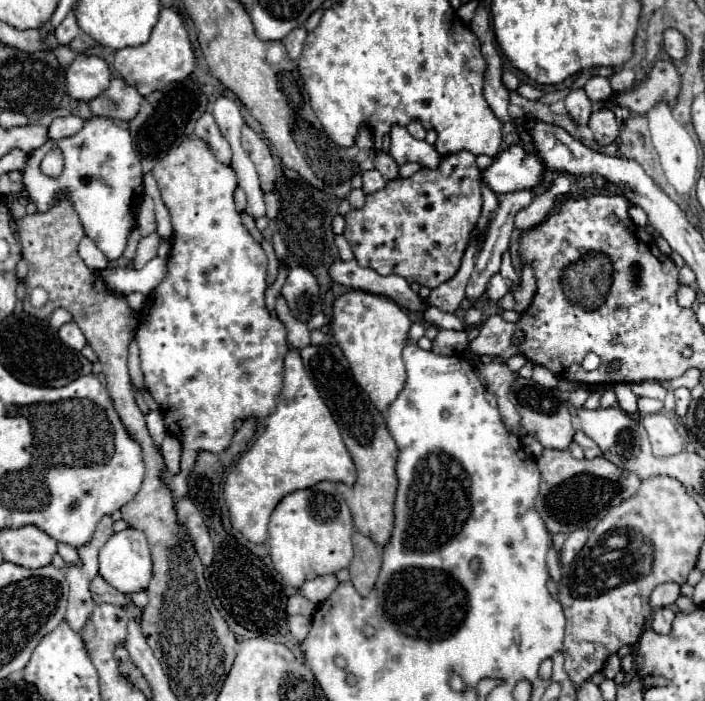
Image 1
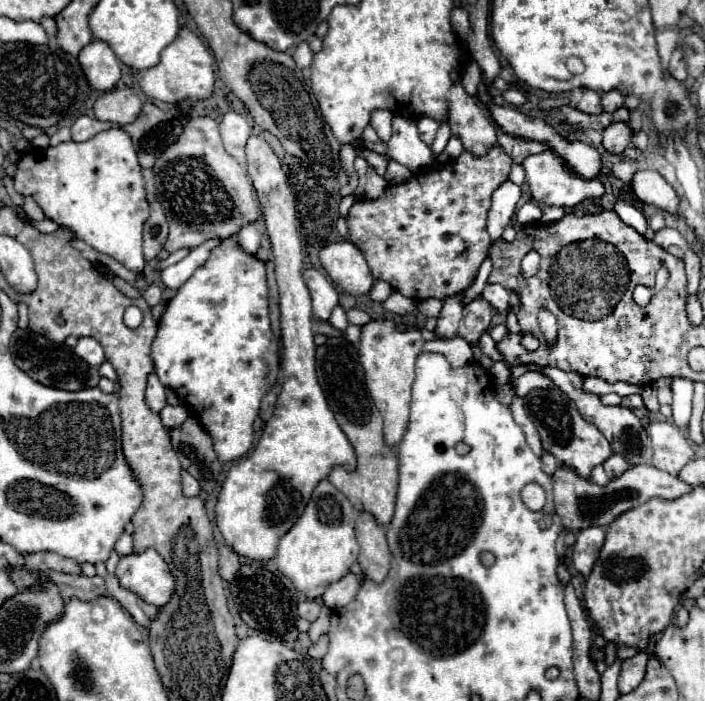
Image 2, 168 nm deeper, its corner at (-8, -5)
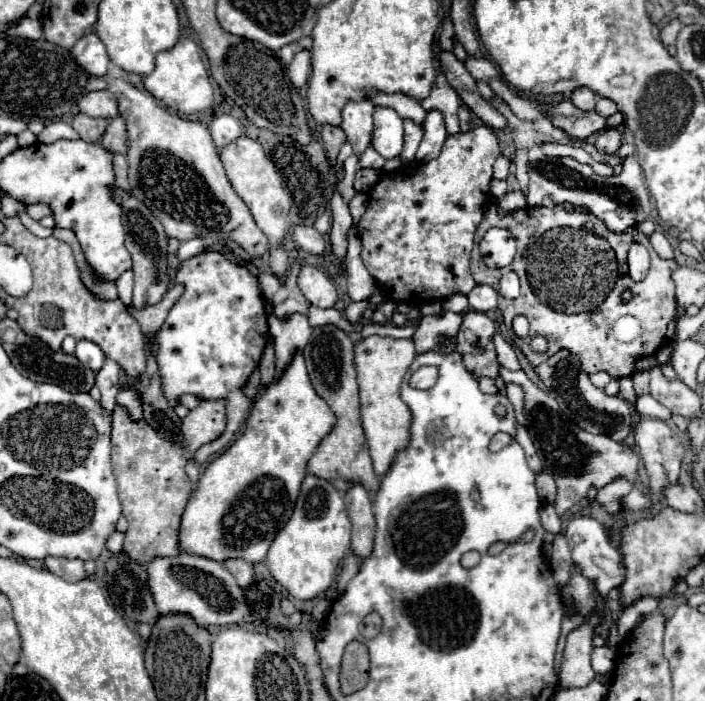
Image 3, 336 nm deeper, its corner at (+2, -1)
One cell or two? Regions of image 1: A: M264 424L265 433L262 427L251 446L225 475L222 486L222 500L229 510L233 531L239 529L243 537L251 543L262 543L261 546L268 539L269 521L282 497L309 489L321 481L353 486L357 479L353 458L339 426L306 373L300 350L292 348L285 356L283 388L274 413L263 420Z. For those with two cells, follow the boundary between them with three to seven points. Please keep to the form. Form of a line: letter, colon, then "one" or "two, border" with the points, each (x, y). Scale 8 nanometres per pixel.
A: one

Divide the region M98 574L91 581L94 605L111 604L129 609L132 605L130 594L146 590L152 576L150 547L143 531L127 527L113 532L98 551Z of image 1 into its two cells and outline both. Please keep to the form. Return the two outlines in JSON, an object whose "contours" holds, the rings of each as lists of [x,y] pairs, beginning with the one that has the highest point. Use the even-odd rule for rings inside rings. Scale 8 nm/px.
{"contours":[[[[133,527],[113,532],[107,542],[99,548],[98,564],[98,575],[121,593],[130,595],[140,590],[146,590],[152,576],[152,560],[145,533]]],[[[98,574],[94,580],[91,581],[90,590],[94,605],[96,606],[109,603],[129,609],[132,605],[130,595],[121,593],[118,589],[114,589],[112,585],[109,585],[109,583],[103,580],[103,577],[100,577]]]]}

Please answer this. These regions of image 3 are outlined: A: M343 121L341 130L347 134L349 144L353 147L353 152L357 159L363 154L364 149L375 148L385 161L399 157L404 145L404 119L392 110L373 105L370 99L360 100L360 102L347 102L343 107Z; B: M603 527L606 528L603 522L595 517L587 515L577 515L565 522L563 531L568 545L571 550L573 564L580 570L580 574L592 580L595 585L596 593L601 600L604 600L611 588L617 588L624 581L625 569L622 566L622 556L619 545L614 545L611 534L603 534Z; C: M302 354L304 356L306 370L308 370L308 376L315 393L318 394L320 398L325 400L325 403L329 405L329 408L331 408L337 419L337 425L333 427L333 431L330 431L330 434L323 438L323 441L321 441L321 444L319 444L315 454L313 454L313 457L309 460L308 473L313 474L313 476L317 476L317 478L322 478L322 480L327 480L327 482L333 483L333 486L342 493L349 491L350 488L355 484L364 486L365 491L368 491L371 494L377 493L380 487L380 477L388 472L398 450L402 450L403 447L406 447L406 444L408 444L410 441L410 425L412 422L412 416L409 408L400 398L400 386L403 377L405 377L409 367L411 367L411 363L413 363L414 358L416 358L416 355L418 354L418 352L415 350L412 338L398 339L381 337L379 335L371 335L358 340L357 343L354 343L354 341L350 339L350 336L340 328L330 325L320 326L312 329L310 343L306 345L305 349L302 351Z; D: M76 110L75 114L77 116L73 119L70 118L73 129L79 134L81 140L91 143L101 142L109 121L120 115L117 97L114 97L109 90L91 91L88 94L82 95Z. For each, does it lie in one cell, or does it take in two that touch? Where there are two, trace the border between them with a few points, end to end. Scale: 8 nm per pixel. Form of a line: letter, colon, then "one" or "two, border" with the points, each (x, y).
A: two, border (376, 106), (372, 113), (372, 146)
B: one
C: two, border (354, 343), (352, 364), (356, 372), (358, 386), (360, 421), (372, 467), (379, 477)
D: two, border (77, 112), (86, 113), (93, 117), (103, 117), (108, 121)

